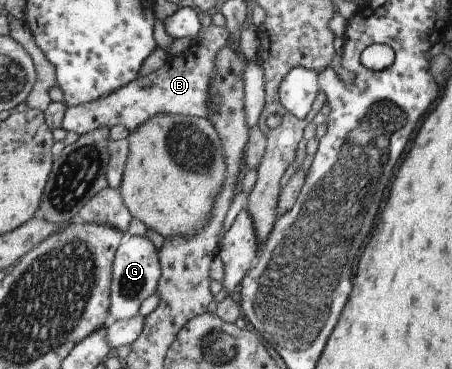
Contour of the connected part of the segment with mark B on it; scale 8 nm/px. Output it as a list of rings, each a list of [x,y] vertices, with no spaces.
[[[212,24],[206,30],[201,28],[199,31],[202,38],[201,47],[189,46],[184,50],[183,56],[173,56],[168,58],[167,61],[162,64],[158,70],[154,70],[151,74],[146,74],[142,78],[136,78],[128,85],[120,88],[118,91],[87,103],[86,105],[77,105],[74,107],[66,107],[64,112],[64,118],[60,122],[60,129],[65,131],[72,131],[78,135],[84,135],[85,133],[104,128],[108,131],[112,126],[122,126],[128,131],[128,133],[134,133],[141,125],[144,125],[147,121],[155,118],[159,115],[183,115],[184,117],[195,117],[208,119],[211,116],[213,110],[211,106],[211,94],[209,93],[209,85],[211,79],[215,76],[215,59],[216,54],[229,44],[228,30],[225,27],[216,27]]]

